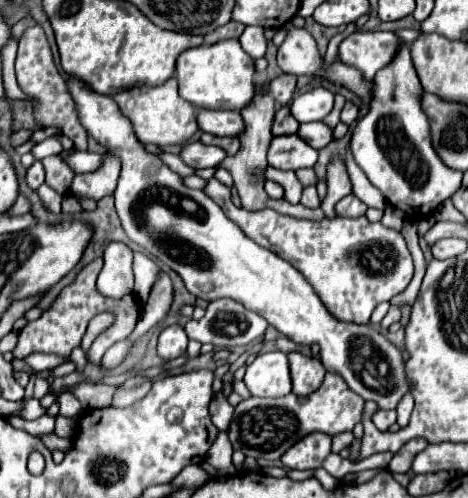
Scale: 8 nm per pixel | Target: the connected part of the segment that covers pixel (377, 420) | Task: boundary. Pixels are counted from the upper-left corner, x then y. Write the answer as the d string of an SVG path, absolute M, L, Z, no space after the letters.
M381 410L378 411L373 416L373 424L379 430L388 430L391 424L397 422L397 414L395 410Z

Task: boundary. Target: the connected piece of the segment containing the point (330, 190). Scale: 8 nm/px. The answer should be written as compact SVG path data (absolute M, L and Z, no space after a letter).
M333 158L327 164L327 196L323 200L323 206L335 206L341 198L351 194L353 186L345 168L345 162L341 158Z

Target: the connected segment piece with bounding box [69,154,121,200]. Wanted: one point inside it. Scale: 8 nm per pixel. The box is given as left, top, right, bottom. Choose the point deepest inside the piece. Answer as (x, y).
(100, 182)

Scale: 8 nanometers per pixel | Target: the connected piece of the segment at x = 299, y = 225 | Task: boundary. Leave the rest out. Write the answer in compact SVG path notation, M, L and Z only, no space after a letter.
M215 178L207 180L203 192L217 202L253 242L297 266L331 314L339 316L339 320L359 324L369 322L375 306L389 302L393 296L403 292L413 278L413 258L401 232L385 228L381 222L369 222L367 216L335 216L333 219L314 221L283 216L271 208L251 212L233 206L231 190Z

